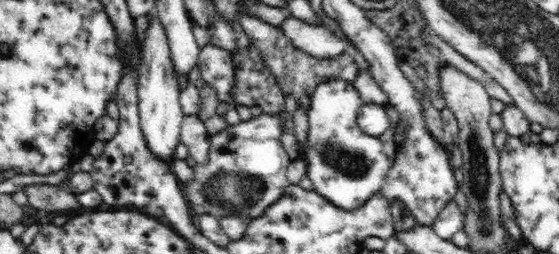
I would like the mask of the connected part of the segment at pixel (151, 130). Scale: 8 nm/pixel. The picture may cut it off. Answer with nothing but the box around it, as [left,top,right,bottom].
[137,17,185,162]

